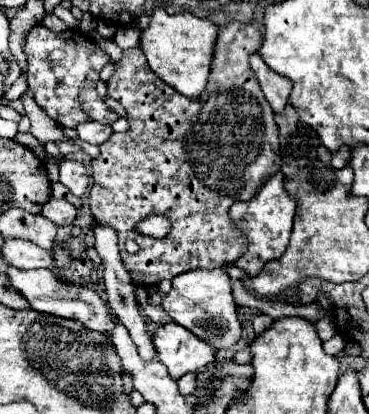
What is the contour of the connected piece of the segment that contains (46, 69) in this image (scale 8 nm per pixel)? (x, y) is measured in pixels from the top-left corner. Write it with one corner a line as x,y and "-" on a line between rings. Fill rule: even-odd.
35,25
27,35
23,51
27,55
29,89
33,91
37,105
61,127
77,127
77,123
91,119
113,123
119,117
95,91
99,73
109,61
109,55
101,51
91,39
73,29
55,33
43,25

